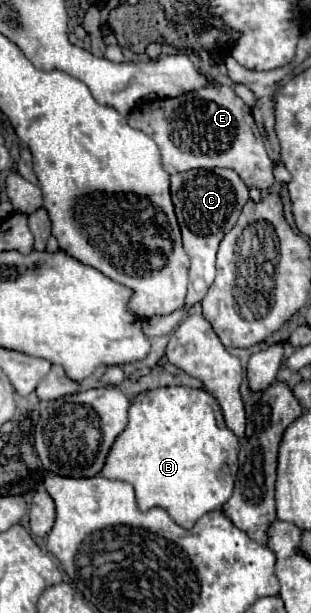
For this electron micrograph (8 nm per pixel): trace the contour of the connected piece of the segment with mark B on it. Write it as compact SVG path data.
M163 387L139 393L133 399L129 407L129 425L115 439L101 475L107 479L131 483L141 511L149 511L151 507L163 507L177 525L191 529L197 519L213 509L221 509L225 501L233 495L237 453L239 441L225 427L219 403L205 389Z

